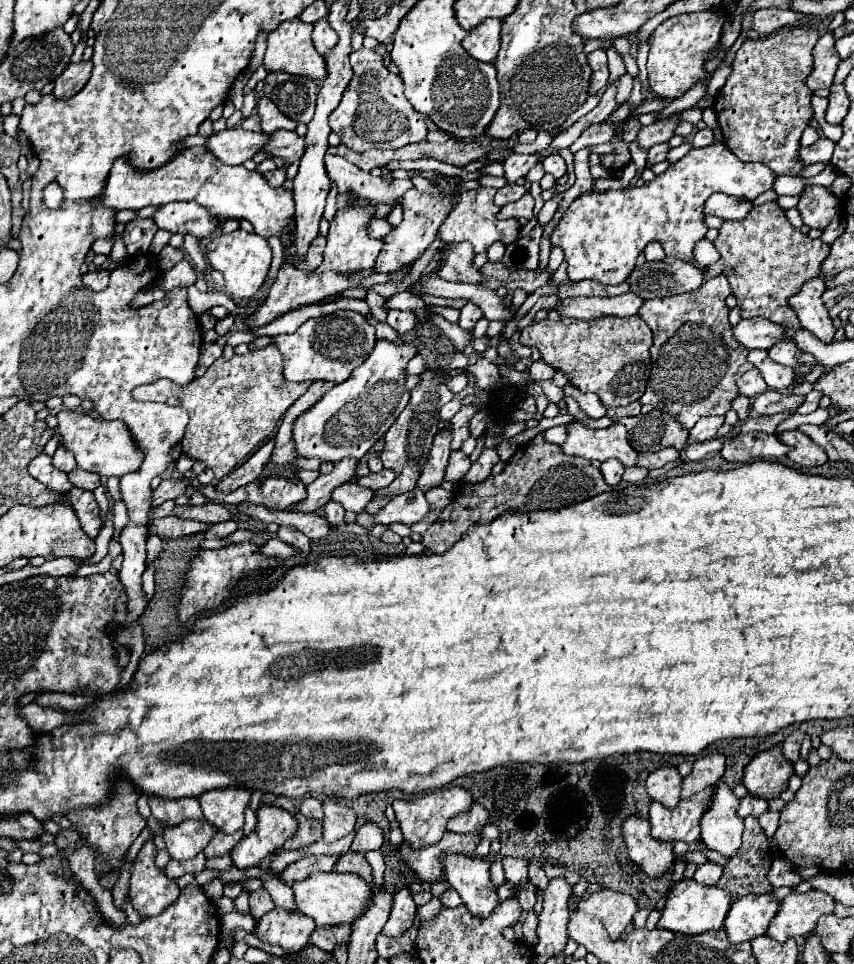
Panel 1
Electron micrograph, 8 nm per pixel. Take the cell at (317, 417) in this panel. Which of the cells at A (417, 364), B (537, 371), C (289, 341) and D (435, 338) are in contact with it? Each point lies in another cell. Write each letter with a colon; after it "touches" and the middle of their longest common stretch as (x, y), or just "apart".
A: touches (408, 362)
B: apart
C: touches (359, 365)
D: touches (398, 414)

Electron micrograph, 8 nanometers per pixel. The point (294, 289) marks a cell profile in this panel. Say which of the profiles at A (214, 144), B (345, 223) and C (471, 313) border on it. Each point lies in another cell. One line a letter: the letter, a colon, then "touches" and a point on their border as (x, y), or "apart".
A: apart
B: touches (328, 271)
C: apart

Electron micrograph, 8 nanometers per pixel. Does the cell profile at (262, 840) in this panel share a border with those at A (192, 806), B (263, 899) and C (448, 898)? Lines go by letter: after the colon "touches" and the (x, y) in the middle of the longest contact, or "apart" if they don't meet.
A: apart
B: apart
C: apart

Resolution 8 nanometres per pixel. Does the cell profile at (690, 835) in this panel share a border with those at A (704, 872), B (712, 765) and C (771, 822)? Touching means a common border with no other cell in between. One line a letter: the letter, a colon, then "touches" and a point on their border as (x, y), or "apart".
A: apart
B: touches (697, 792)
C: apart

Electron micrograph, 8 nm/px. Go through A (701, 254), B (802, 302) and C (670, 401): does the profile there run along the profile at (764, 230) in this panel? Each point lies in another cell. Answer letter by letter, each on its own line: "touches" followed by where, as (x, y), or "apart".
A: touches (718, 258)
B: touches (794, 294)
C: touches (726, 279)

